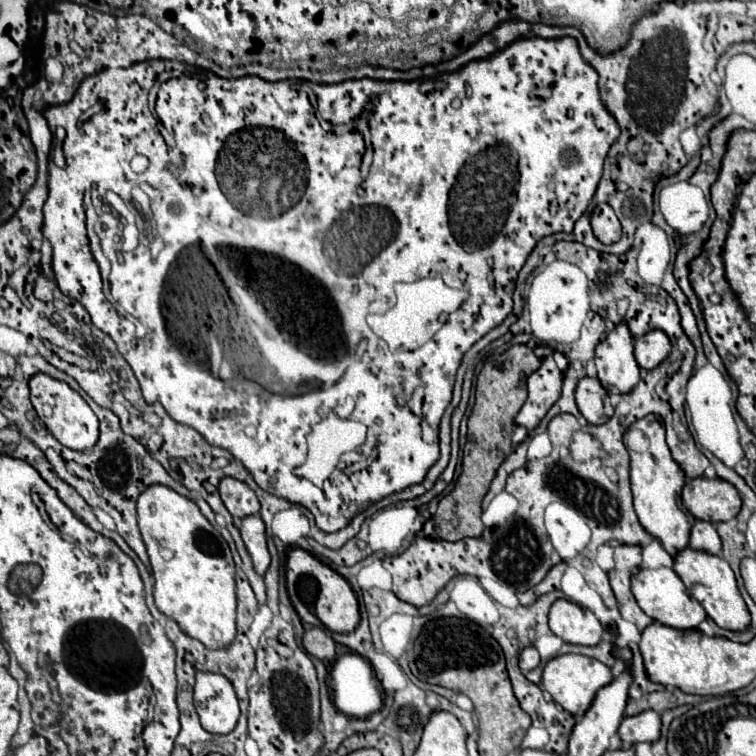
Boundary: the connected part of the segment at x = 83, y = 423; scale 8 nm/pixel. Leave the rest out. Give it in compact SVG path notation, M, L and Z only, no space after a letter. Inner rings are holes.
M38 373L30 381L30 399L38 417L64 447L70 447L74 451L86 451L98 443L98 417L94 415L90 405L66 383L56 381L44 373Z

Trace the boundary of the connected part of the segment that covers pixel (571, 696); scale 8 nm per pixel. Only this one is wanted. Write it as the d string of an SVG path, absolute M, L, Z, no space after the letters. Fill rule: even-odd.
M566 653L566 655L558 655L546 663L544 675L542 675L542 687L552 695L554 703L558 703L564 711L582 717L588 711L588 707L592 705L598 689L612 683L612 679L614 677L604 663L590 659L590 657L584 657L584 655Z

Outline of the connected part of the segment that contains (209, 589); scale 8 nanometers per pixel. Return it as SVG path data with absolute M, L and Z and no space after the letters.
M150 485L138 497L138 527L148 549L154 583L154 599L156 607L170 619L178 623L178 627L198 639L208 649L228 649L236 637L236 571L232 553L224 537L208 523L198 505L176 491L164 485Z

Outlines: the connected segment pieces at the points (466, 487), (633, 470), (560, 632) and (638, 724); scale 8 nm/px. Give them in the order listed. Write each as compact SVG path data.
M512 345L506 353L490 357L482 371L478 373L476 381L476 403L472 409L472 415L468 419L468 441L464 445L464 461L462 461L462 475L456 481L456 487L452 493L448 493L444 499L438 503L438 511L434 515L434 527L438 539L444 541L460 541L464 537L482 537L484 533L484 523L480 519L482 515L482 497L488 493L490 483L502 465L502 461L508 457L512 451L512 431L514 431L514 417L520 411L520 407L526 401L526 379L540 367L540 359L534 355L534 351L528 345Z
M648 415L636 421L632 429L640 429L650 441L648 451L644 453L630 451L630 481L632 481L632 493L634 493L634 509L642 527L652 537L656 537L662 543L662 547L674 557L688 547L690 527L692 527L690 515L680 501L682 487L684 487L684 473L680 473L680 465L672 461L670 449L666 447L664 427L656 415Z
M558 599L550 609L550 629L566 643L598 645L604 635L602 623L590 609L584 609L572 601Z
M644 711L636 717L624 717L618 729L618 735L624 743L654 743L660 739L660 713L656 711Z

